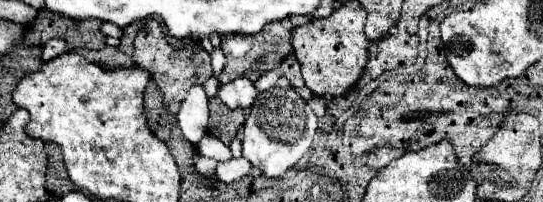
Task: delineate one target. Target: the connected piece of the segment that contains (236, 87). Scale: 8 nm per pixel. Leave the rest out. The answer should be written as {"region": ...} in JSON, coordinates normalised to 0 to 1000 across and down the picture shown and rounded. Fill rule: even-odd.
{"region":[[[431,391],[427,411],[405,421],[401,441],[401,490],[409,490],[409,510],[416,510],[427,540],[438,540],[438,530],[457,540],[471,490],[471,470],[475,450],[460,391]]]}

